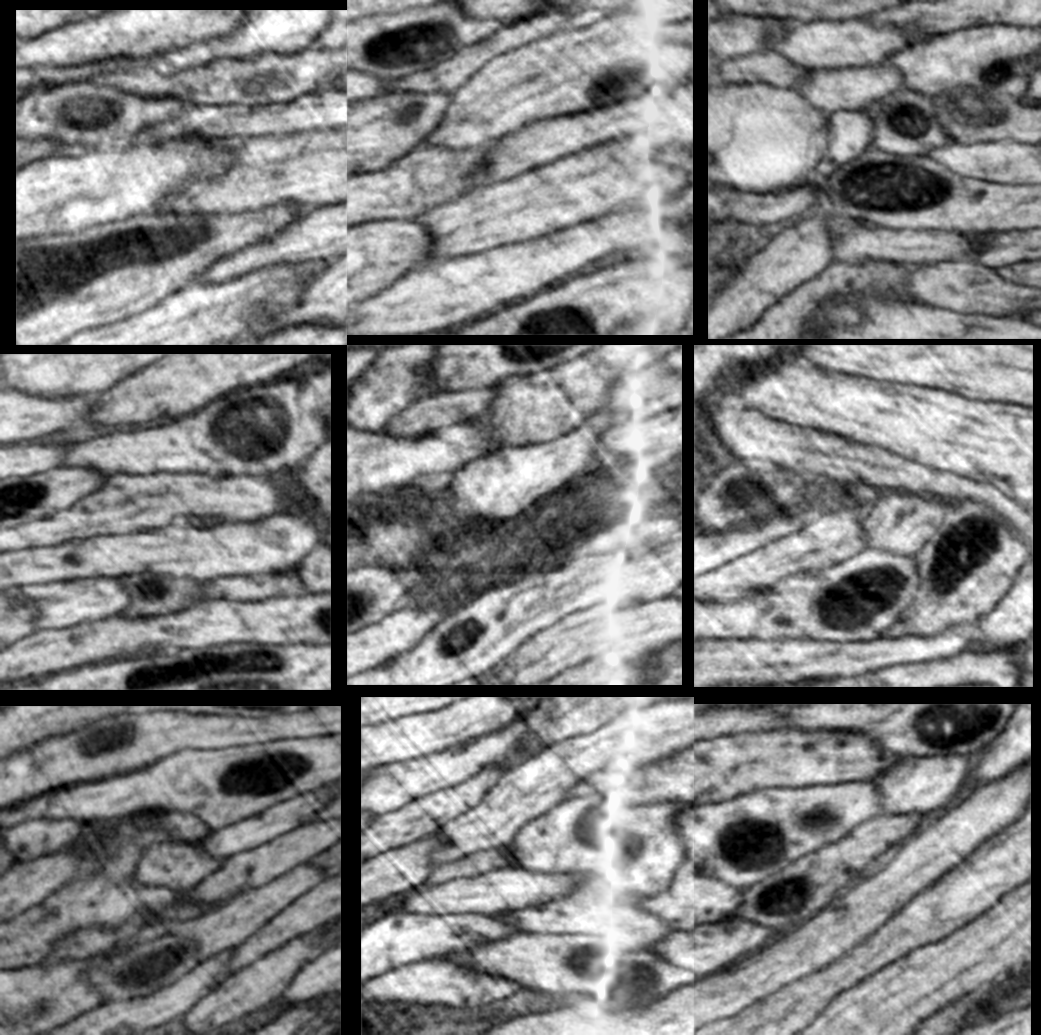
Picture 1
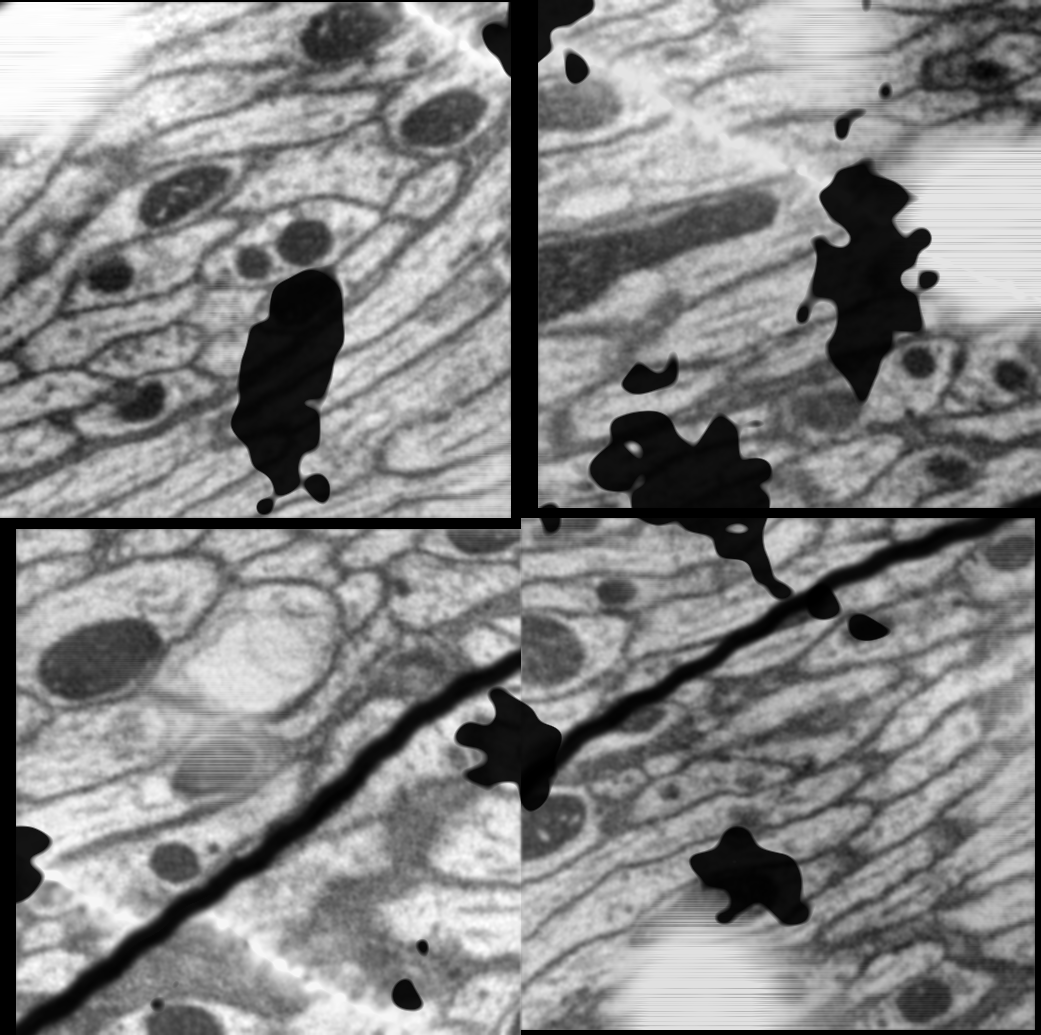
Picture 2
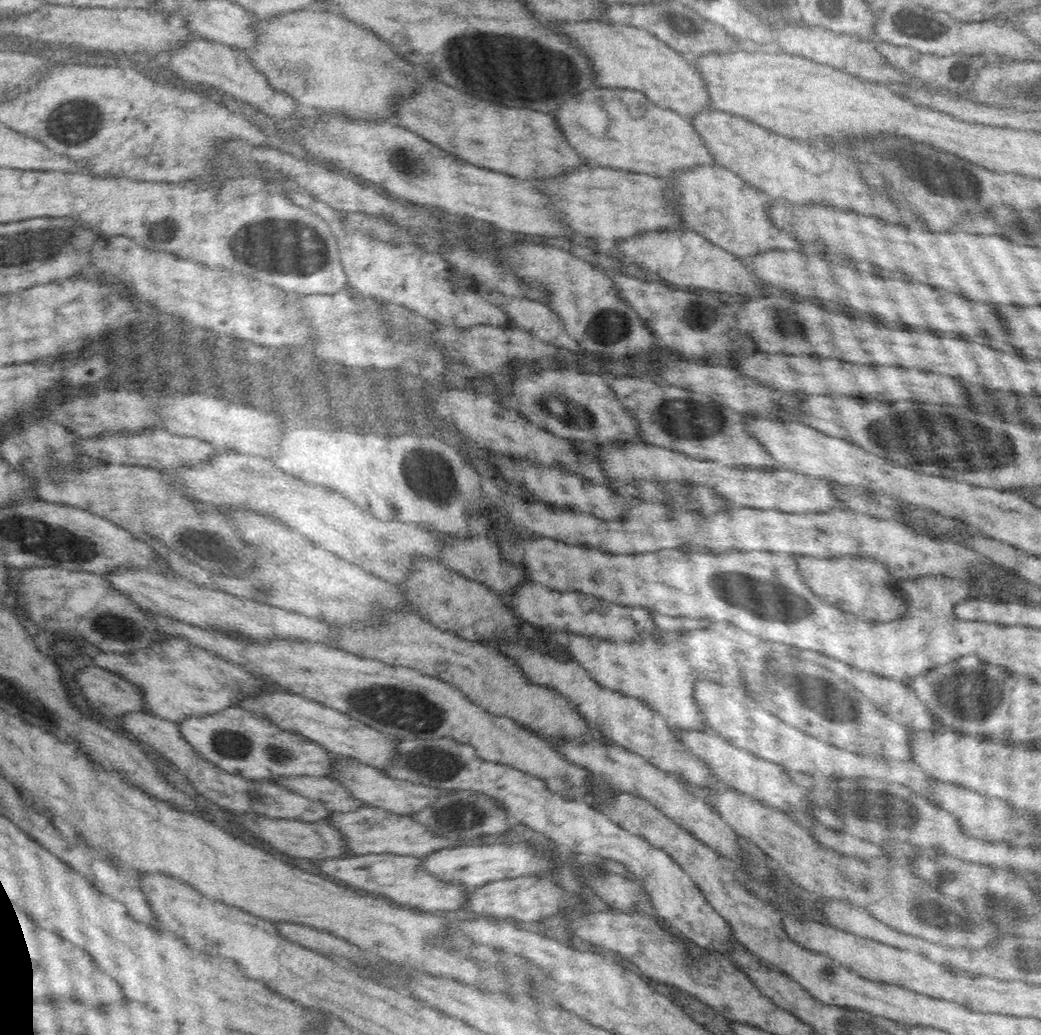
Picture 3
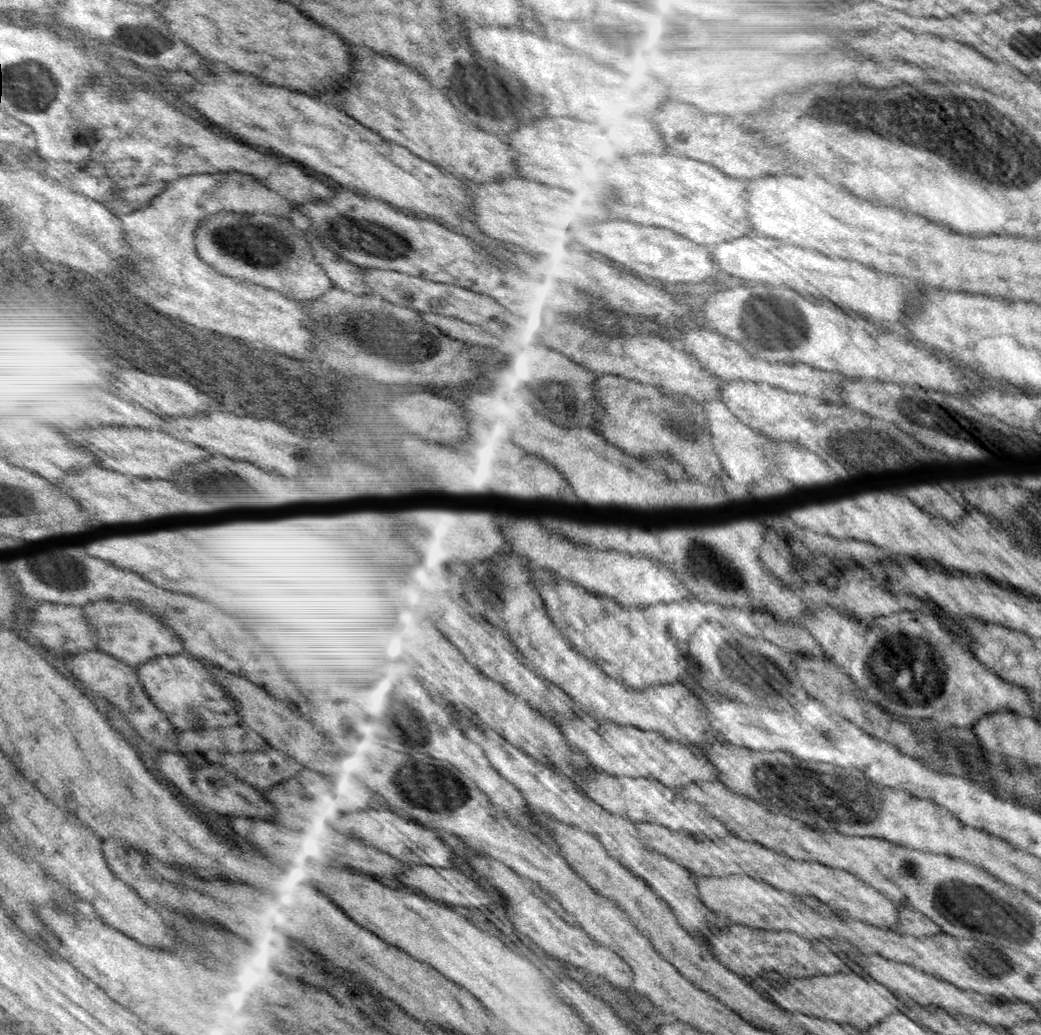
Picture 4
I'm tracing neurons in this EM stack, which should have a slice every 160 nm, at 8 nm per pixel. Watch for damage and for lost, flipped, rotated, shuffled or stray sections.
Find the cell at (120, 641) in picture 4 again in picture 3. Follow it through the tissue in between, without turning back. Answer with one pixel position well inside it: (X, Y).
(186, 679)

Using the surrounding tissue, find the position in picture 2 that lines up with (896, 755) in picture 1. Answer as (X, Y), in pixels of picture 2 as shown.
(370, 169)

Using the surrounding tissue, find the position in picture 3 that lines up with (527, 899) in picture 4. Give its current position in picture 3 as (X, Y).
(547, 895)

